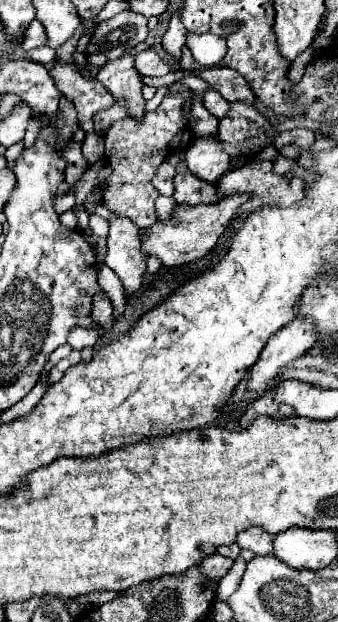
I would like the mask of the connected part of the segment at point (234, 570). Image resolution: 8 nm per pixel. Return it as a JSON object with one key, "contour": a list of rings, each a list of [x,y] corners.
{"contour":[[[236,558],[236,560],[234,560],[234,566],[230,568],[230,572],[228,572],[228,574],[220,580],[220,584],[218,584],[218,590],[216,590],[216,598],[218,598],[218,600],[228,602],[228,598],[236,592],[238,584],[240,584],[240,576],[244,574],[244,566],[246,566],[244,558]]]}

